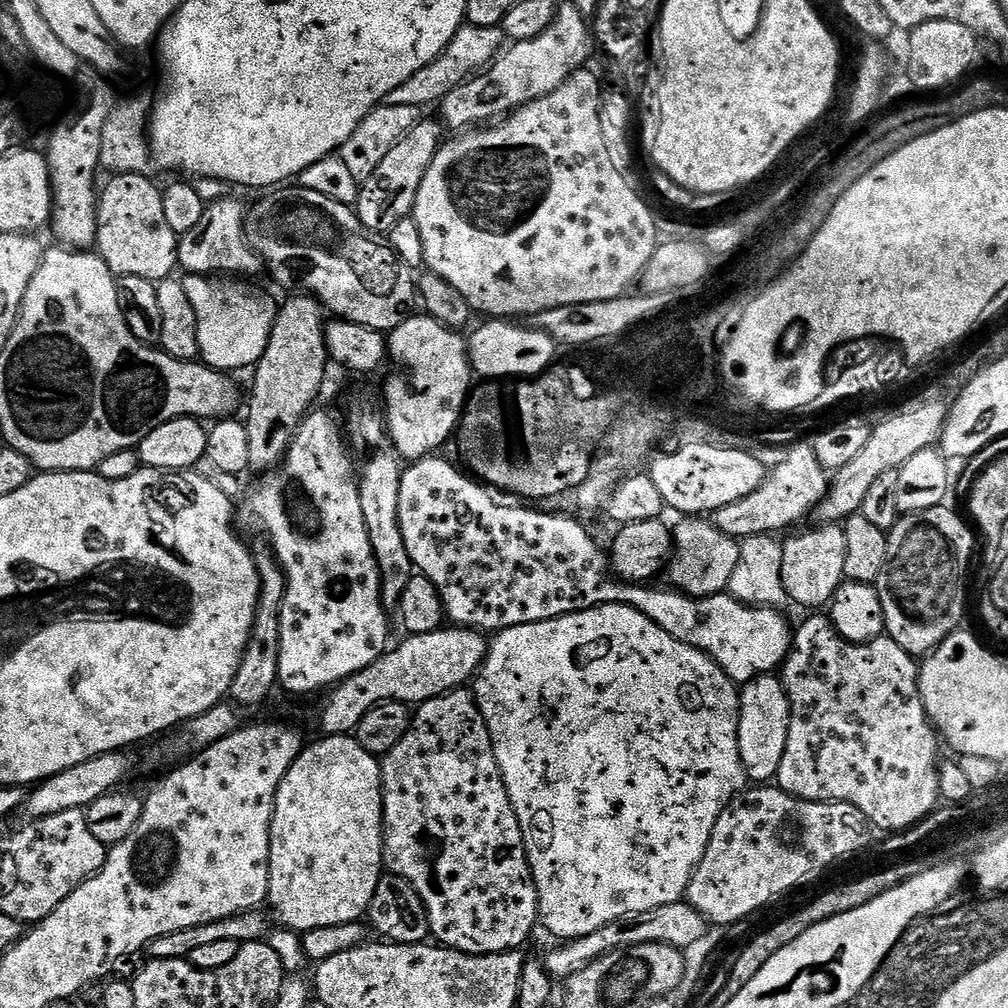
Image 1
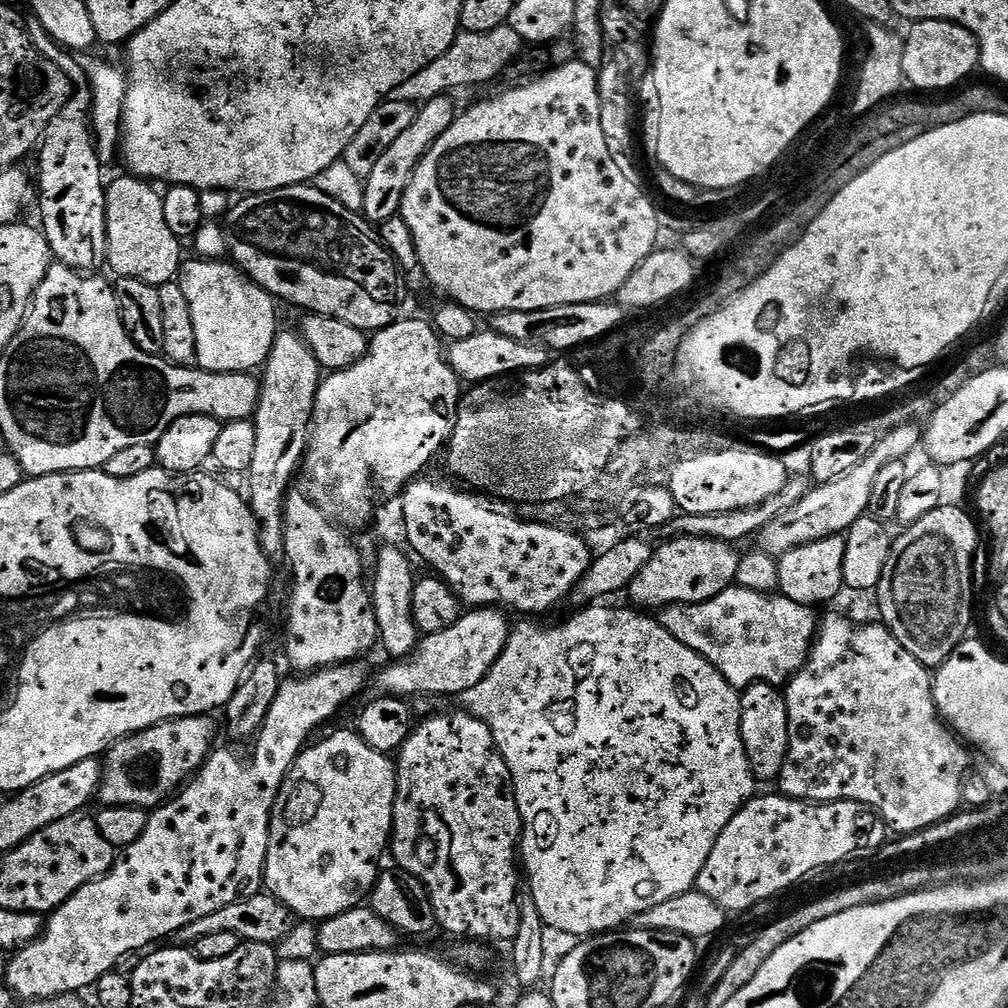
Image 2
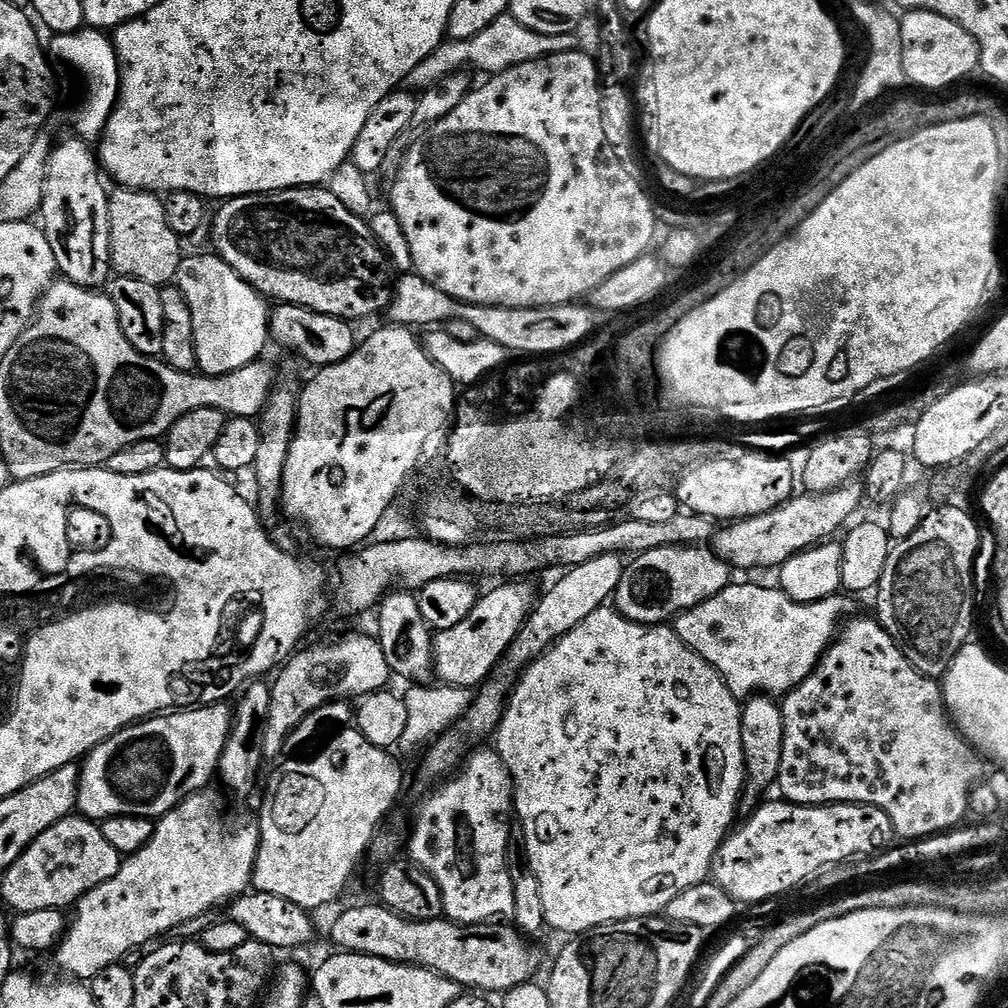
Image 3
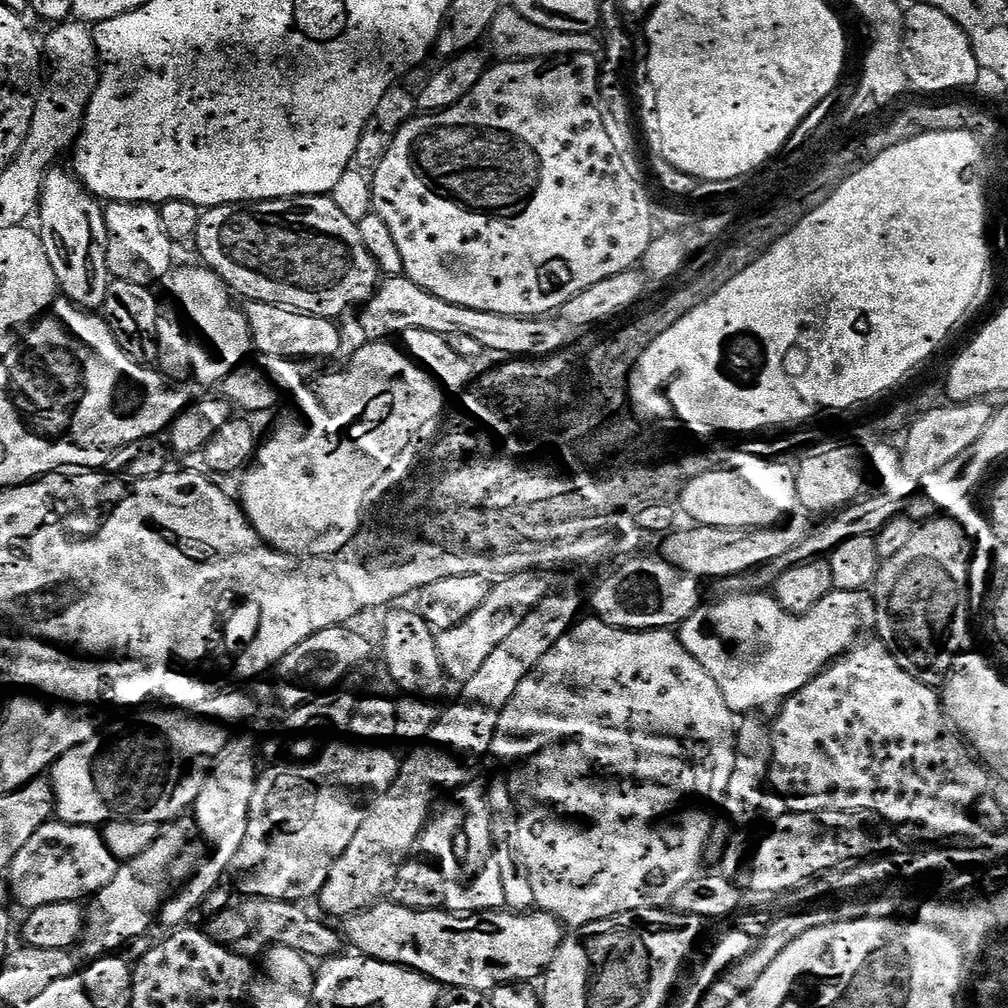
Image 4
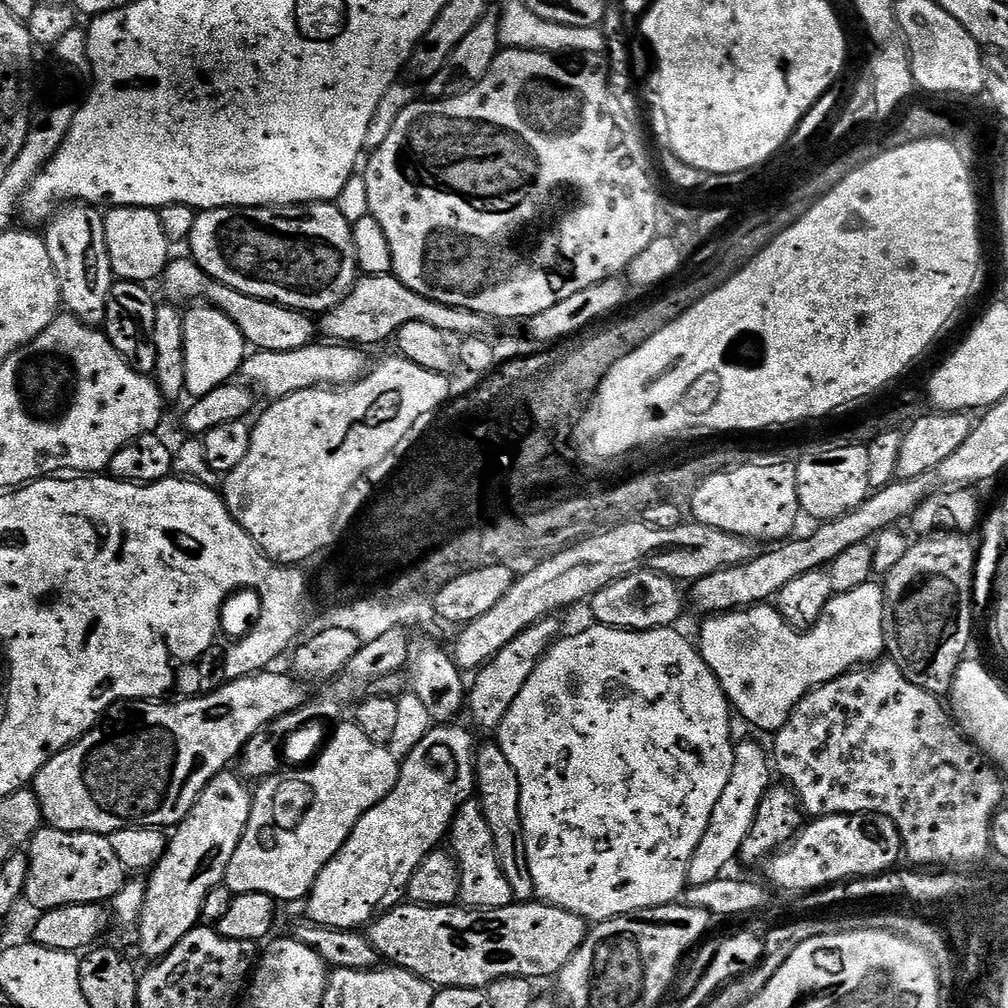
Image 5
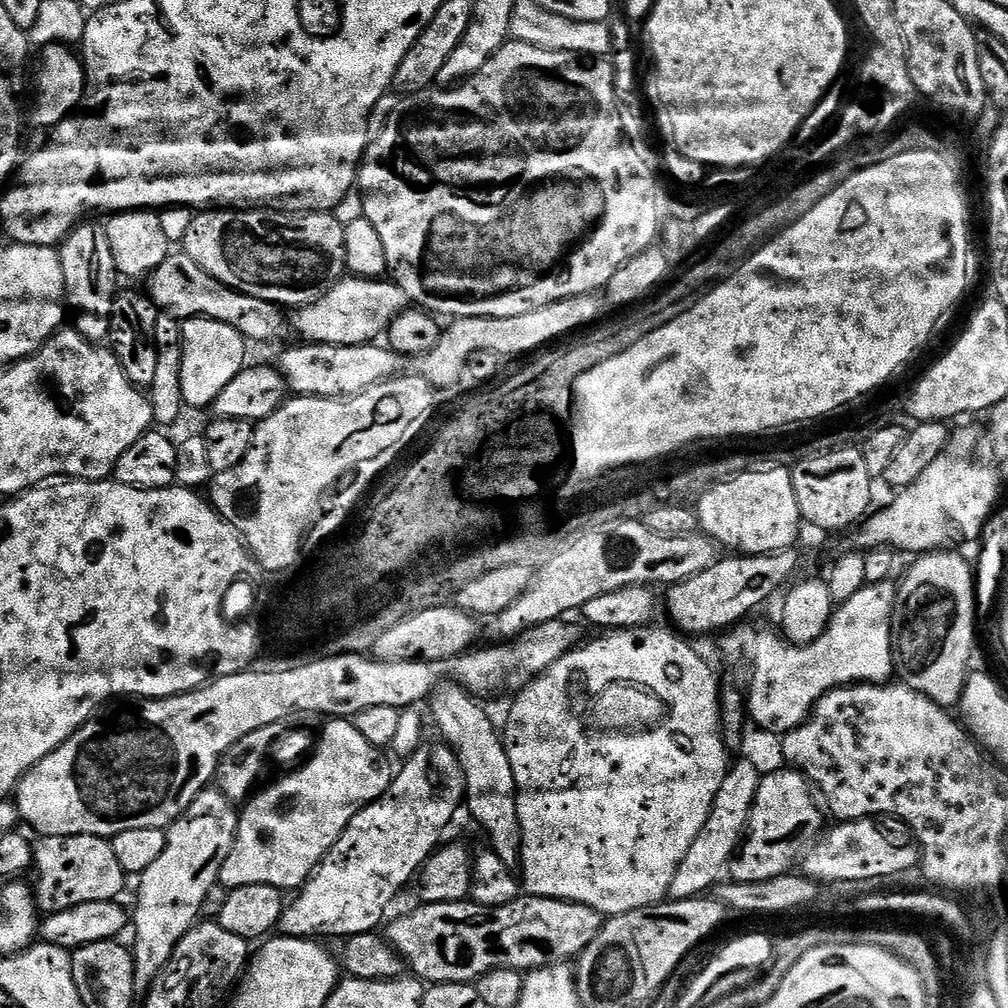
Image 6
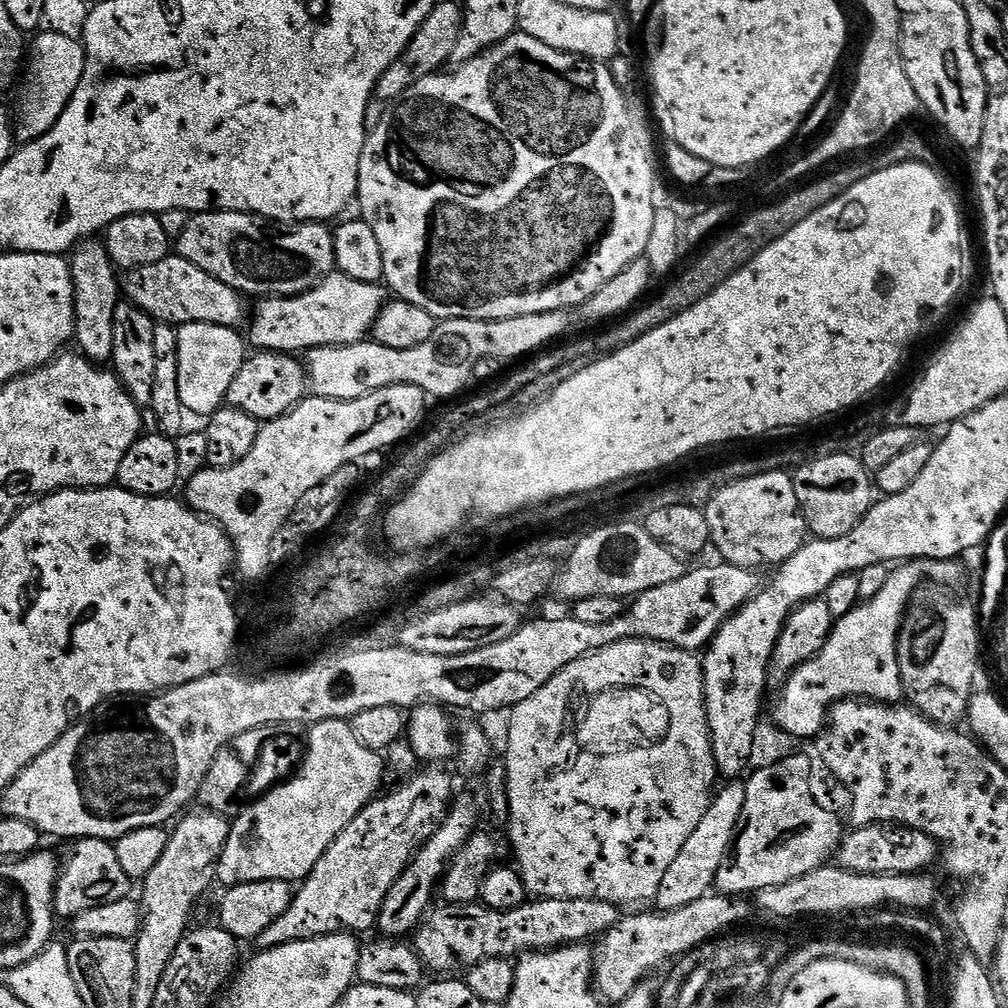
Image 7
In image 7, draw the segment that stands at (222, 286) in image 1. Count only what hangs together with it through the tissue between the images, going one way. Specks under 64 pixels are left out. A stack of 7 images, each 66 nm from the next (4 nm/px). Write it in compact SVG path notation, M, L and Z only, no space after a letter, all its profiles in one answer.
M181 324L176 333L178 394L185 413L207 418L225 407L230 382L244 365L246 351L241 333L235 328L213 324Z

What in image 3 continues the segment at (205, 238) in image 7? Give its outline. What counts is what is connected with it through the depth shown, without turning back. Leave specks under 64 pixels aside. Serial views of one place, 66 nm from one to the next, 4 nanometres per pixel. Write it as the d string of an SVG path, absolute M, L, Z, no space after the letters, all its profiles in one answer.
M313 186L311 188L287 188L285 192L270 192L263 196L235 196L232 200L225 200L215 209L210 220L212 228L212 244L215 255L221 256L237 274L245 280L248 285L255 288L261 296L272 302L281 304L297 304L303 308L314 310L318 314L330 314L331 316L341 316L343 320L357 322L364 320L367 316L376 316L385 311L392 302L394 291L394 280L390 275L390 265L388 259L384 257L383 250L378 246L378 242L372 237L372 229L369 221L362 216L356 216L350 210L346 210L342 203L324 186Z

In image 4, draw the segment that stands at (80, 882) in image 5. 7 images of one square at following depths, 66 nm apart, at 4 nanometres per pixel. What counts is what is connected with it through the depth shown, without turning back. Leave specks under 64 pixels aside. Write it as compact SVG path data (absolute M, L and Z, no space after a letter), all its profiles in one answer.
M90 824L42 825L18 850L6 873L6 883L12 890L12 899L24 910L50 906L50 902L87 901L114 882L118 862L104 841L103 831Z

